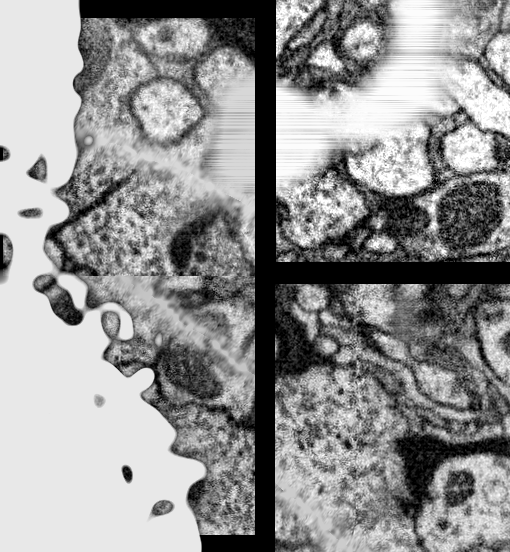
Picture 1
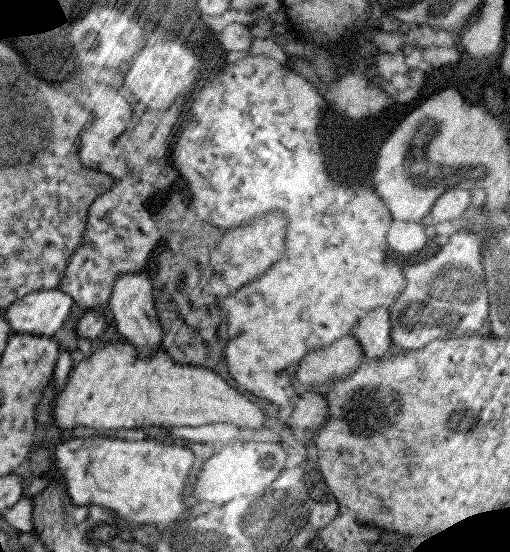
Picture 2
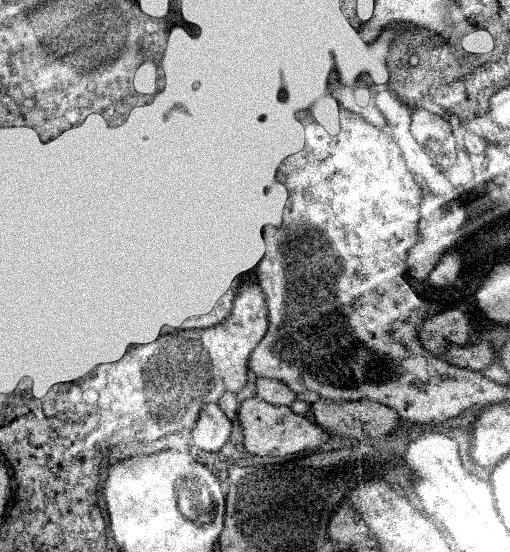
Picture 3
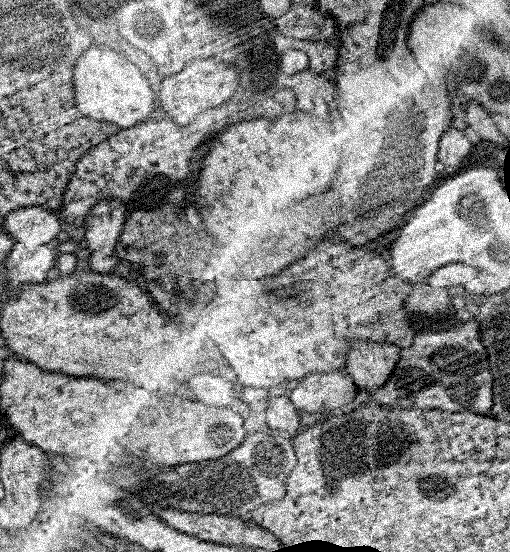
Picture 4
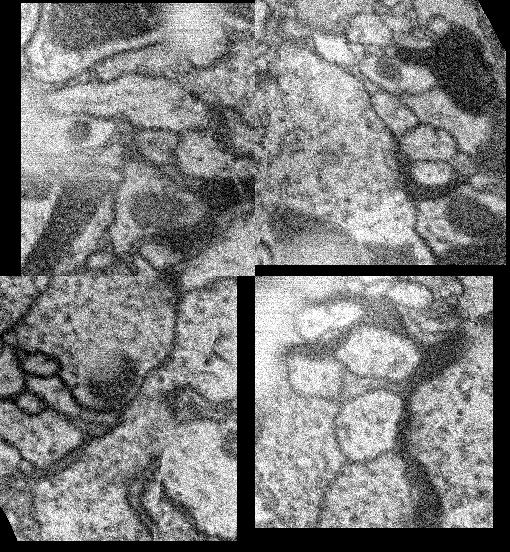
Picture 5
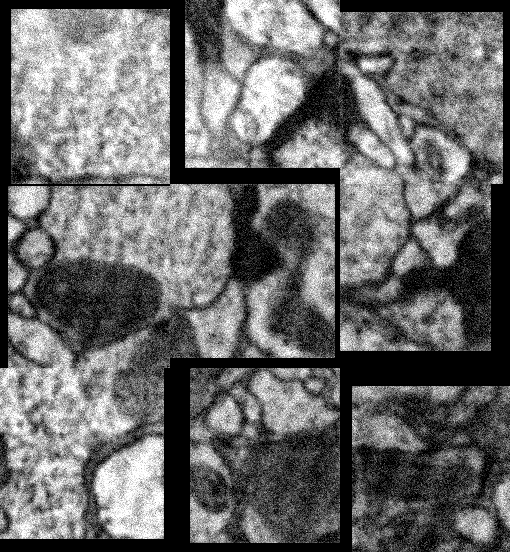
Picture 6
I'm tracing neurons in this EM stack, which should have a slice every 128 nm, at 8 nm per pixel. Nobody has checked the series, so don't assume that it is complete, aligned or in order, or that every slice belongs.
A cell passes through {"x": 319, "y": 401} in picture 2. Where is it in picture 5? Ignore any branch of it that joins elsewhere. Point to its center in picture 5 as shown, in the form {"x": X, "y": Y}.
{"x": 159, "y": 145}

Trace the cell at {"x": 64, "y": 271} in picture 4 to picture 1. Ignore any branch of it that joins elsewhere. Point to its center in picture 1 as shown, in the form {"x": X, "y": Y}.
{"x": 313, "y": 29}

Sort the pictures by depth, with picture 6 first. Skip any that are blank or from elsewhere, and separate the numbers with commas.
6, 3, 5, 1, 2, 4

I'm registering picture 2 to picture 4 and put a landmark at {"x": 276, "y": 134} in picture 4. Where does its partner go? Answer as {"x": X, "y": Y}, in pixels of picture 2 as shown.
{"x": 242, "y": 102}

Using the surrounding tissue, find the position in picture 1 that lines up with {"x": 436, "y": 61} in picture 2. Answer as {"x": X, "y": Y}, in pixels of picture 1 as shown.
{"x": 507, "y": 423}

